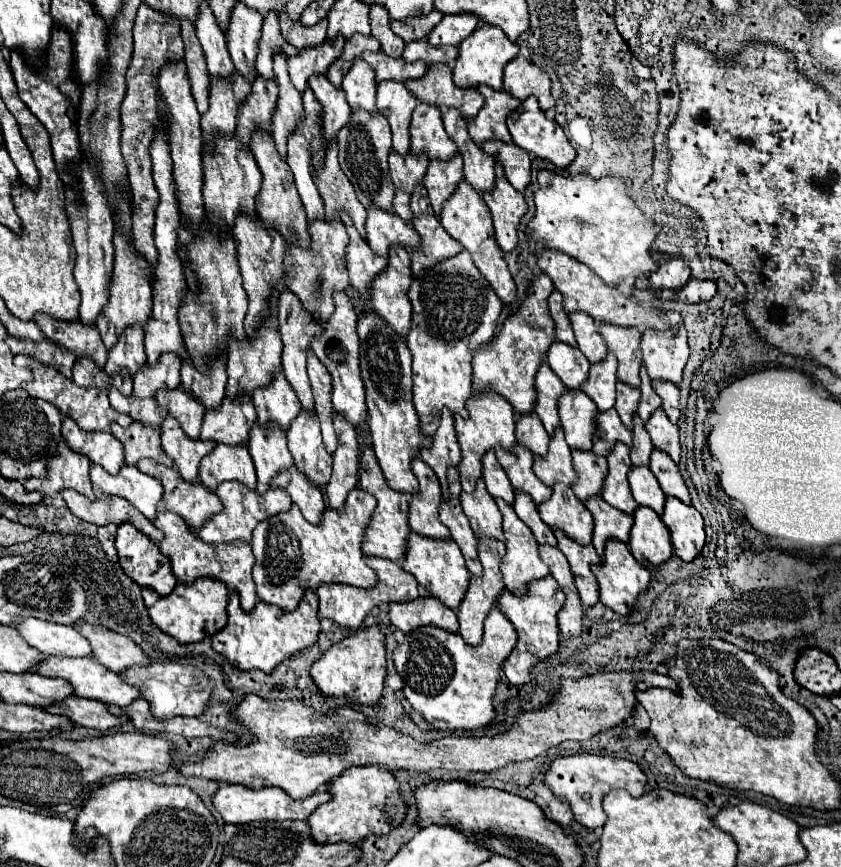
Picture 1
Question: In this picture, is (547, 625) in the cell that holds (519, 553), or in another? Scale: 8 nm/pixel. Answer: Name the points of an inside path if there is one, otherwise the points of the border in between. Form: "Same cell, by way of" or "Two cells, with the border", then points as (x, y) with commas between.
Two cells, with the border (506, 589), (509, 590), (509, 593), (517, 595), (517, 597), (523, 597), (523, 595), (528, 593), (528, 586), (532, 582), (540, 581), (551, 575)

